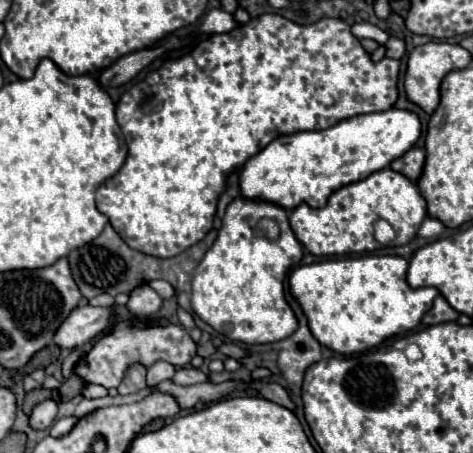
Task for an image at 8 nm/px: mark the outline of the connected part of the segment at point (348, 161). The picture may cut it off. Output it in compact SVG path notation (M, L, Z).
M395 107L379 113L355 115L323 131L281 135L247 161L239 175L241 193L247 199L271 201L287 211L295 209L299 203L325 207L333 191L385 169L393 159L407 153L419 137L421 121L417 113Z

